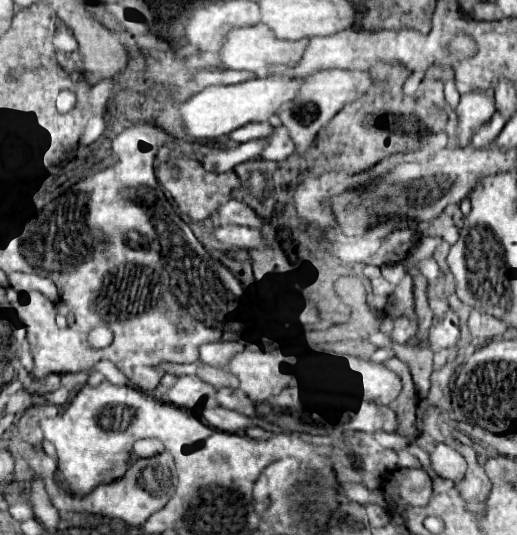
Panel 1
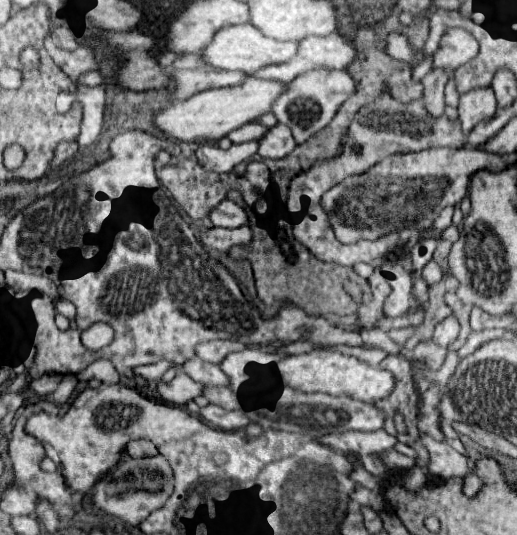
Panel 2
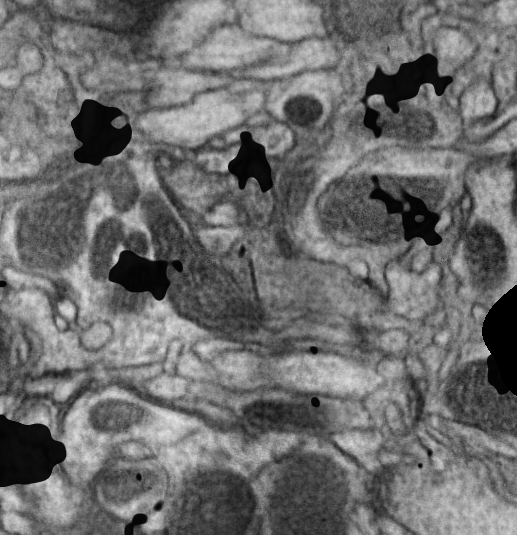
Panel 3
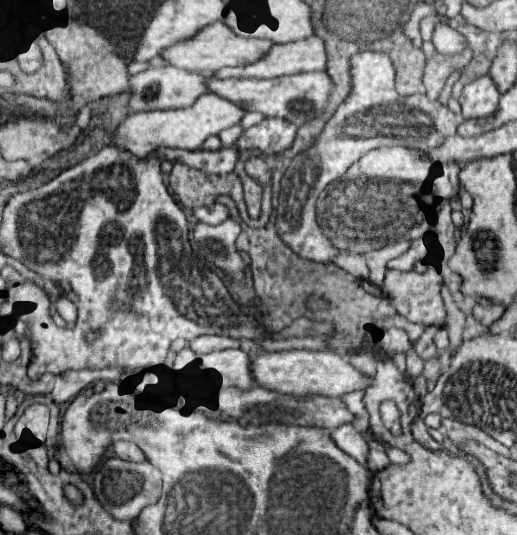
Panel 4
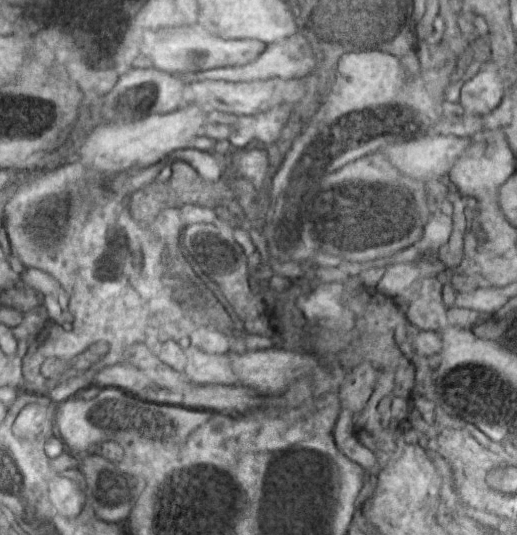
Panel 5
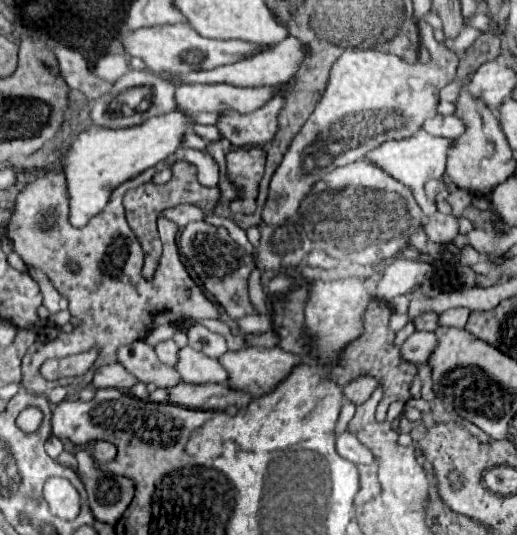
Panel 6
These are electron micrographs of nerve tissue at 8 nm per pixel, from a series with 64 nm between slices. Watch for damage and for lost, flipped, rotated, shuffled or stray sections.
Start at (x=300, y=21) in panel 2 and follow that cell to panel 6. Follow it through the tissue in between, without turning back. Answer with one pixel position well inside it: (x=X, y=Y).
(x=232, y=7)

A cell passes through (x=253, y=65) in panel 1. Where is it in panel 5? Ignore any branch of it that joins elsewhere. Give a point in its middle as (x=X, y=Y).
(x=188, y=49)

